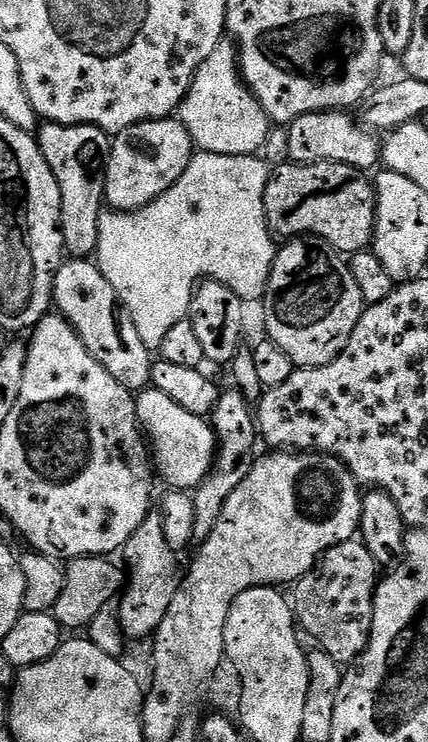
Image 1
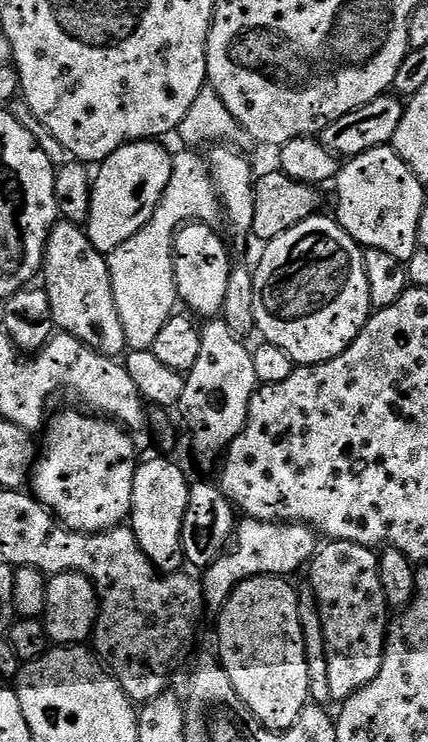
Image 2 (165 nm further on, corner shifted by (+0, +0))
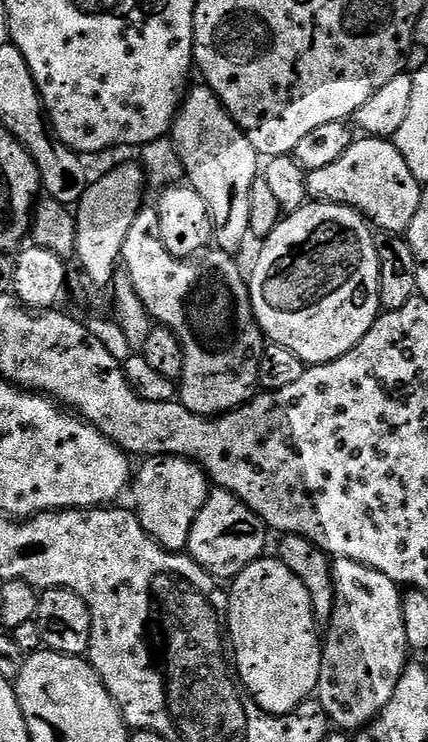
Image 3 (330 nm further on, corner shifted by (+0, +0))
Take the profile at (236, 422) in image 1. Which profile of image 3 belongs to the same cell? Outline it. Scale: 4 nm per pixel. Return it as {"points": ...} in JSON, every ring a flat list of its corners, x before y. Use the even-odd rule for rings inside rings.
{"points":[[145,207,136,216,134,226,130,226,130,234,126,234,123,267,128,267,125,268,126,274,132,279,132,285,136,287,153,321,172,329,184,347,184,375,178,388,179,403,185,404,199,416,214,417,233,412,257,395,260,383,258,362,266,347,266,337,260,331,252,309,252,295,248,293,249,281,245,273,244,276,240,273,236,265,237,257,231,252,215,250,209,251,203,258,178,259,160,241,157,226,158,214,155,207]]}

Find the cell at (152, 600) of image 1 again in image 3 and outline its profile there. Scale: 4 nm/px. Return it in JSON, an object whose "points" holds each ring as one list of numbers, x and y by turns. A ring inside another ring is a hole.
{"points":[[149,456,141,464,134,476,136,517,167,552,183,553,194,518,198,518,198,510,202,510,210,491,208,473,187,456]]}

